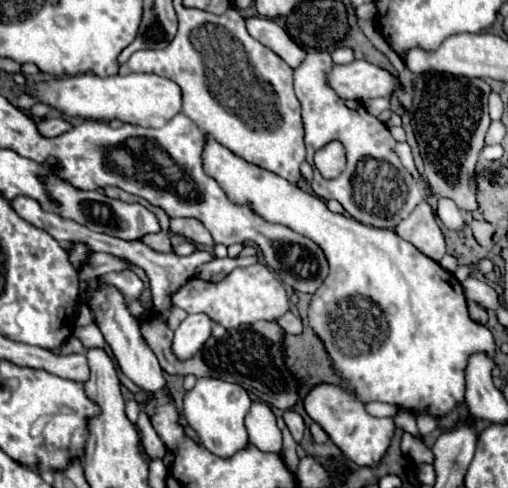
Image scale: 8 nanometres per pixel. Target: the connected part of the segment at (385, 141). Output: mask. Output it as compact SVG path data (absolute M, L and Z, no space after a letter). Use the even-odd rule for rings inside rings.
M311 50L307 52L305 62L295 68L295 92L303 106L303 124L305 124L305 146L307 146L307 162L313 164L315 150L323 148L329 140L343 142L347 150L347 168L335 180L325 180L319 170L313 170L313 192L323 198L335 198L355 220L375 226L375 228L389 228L393 230L405 216L413 212L413 208L423 200L423 190L419 188L417 180L405 170L401 160L395 154L395 140L389 128L371 116L365 106L357 100L341 98L327 82L327 74L331 72L331 56L327 52ZM405 194L405 202L399 212L399 196Z

